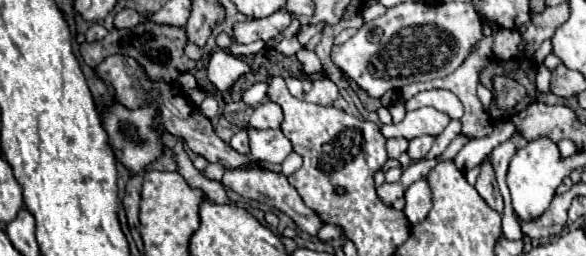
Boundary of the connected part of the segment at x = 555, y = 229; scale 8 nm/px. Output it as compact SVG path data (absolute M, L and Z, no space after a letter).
M562 194L562 196L554 196L552 204L548 206L548 210L532 220L532 222L520 222L522 232L534 238L550 238L550 236L558 236L564 226L566 226L566 212L570 208L570 194Z

